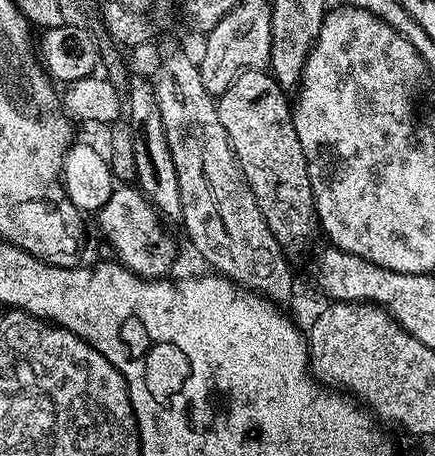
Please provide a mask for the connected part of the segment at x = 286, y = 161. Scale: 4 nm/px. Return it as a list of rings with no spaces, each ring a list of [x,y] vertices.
[[[248,69],[238,74],[232,86],[217,98],[217,105],[219,119],[227,133],[231,150],[235,153],[235,160],[239,163],[247,187],[257,200],[257,208],[261,208],[261,216],[265,216],[269,232],[273,232],[288,255],[297,253],[302,246],[310,244],[315,230],[317,234],[317,215],[305,152],[301,148],[301,140],[297,140],[295,125],[291,122],[293,106],[288,91],[266,69]]]

